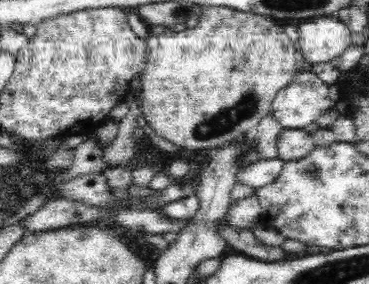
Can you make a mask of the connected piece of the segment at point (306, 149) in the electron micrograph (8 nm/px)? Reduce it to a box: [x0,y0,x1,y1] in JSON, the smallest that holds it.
[277,128,317,161]

